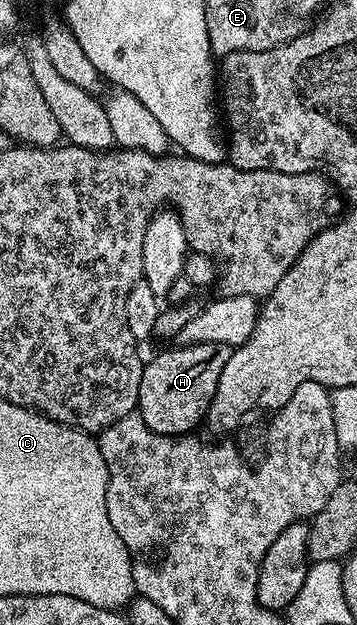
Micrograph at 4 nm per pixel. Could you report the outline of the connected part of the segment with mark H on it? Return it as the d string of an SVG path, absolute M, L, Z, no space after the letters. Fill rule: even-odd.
M206 347L176 349L174 352L162 351L151 363L149 360L145 364L136 408L137 415L142 418L144 425L148 425L148 429L152 429L152 433L175 437L191 434L194 426L205 420L206 410L216 393L216 385L229 355L229 350L223 347L214 350Z

